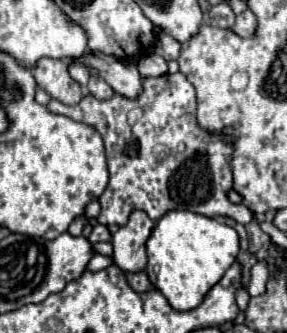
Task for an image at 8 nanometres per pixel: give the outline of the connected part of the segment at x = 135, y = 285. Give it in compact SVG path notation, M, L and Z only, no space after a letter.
M139 271L139 273L129 273L129 275L127 275L127 281L129 281L131 289L133 289L133 291L137 291L137 293L143 293L143 291L153 289L153 285L149 283L149 277L145 275L145 271Z

